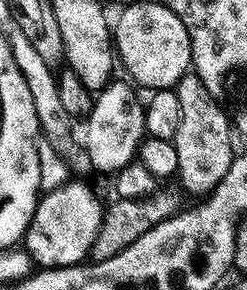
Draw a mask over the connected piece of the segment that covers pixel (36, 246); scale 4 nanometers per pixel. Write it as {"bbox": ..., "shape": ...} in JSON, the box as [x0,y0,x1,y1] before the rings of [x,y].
{"bbox":[25,180,105,268],"shape":[[[68,180],[55,190],[44,193],[35,206],[25,235],[25,249],[31,255],[32,263],[39,268],[80,265],[90,255],[93,244],[97,240],[97,232],[103,223],[104,209],[105,202],[95,195],[93,187],[86,186],[83,182]]]}

